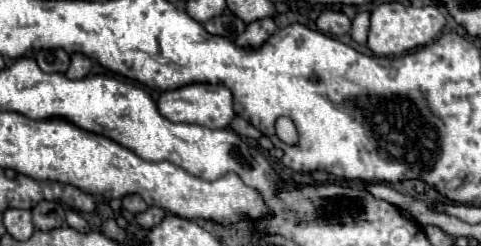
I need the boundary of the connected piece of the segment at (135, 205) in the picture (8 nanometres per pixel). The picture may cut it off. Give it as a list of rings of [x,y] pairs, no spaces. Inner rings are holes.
[[[127,195],[127,197],[123,197],[123,209],[125,211],[129,211],[129,213],[143,213],[143,211],[147,211],[147,203],[139,197],[139,195]]]

